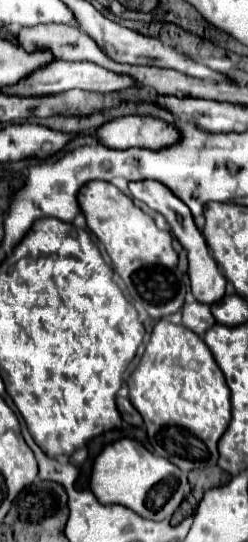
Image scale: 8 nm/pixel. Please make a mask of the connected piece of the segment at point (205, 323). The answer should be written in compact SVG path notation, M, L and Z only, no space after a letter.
M193 302L183 306L183 326L193 330L197 336L203 336L213 324L215 324L215 318L207 304Z

